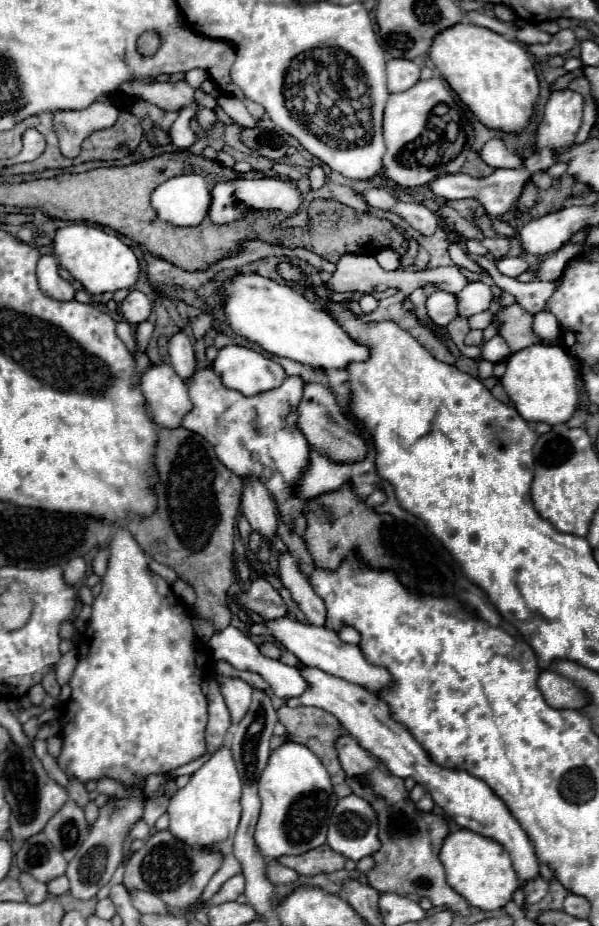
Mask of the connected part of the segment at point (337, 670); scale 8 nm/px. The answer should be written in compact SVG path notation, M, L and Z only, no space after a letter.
M283 616L283 618L277 618L277 620L267 620L267 622L251 622L249 634L253 636L269 636L273 640L277 640L285 650L293 652L299 662L307 664L307 666L315 666L315 668L321 668L323 672L327 674L333 674L333 676L339 676L339 678L345 678L353 684L359 684L371 692L381 692L383 688L387 688L387 684L391 684L391 676L389 676L389 670L385 668L379 668L379 666L373 666L365 660L363 652L359 650L359 646L353 646L353 644L345 644L339 640L337 632L325 628L325 626L311 626L311 624L303 624L291 616Z

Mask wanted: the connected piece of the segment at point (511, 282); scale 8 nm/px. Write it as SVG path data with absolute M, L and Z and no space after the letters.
M469 256L473 262L477 262L481 268L485 268L491 278L495 280L495 284L513 294L517 298L517 302L531 314L537 314L545 308L545 302L551 298L551 294L557 290L557 284L559 282L519 282L515 278L509 278L509 276L503 276L501 272L497 272L497 268L493 266L495 262L485 258L485 256Z

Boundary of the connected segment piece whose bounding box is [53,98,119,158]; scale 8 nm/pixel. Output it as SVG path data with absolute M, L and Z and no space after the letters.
M109 98L95 100L89 108L83 110L57 110L53 114L53 122L63 156L79 156L83 140L97 130L111 128L117 118L119 110L111 104Z

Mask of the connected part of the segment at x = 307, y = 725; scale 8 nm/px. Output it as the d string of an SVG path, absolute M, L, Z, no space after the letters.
M283 704L283 706L277 710L277 718L279 718L279 722L287 728L287 734L289 734L289 736L283 736L283 738L277 738L277 736L275 736L275 738L271 740L271 748L281 746L281 742L285 742L285 740L299 742L299 744L307 746L309 750L313 750L313 752L319 756L319 760L325 764L327 772L331 774L335 794L337 794L339 798L349 796L349 794L351 794L351 788L345 784L345 772L343 772L343 768L341 768L339 760L337 760L337 752L335 752L335 740L337 740L339 736L347 734L347 732L345 732L345 730L343 730L343 726L337 722L337 718L335 718L333 714L329 714L329 712L321 710L321 708L313 708L313 706L289 708L287 704Z

